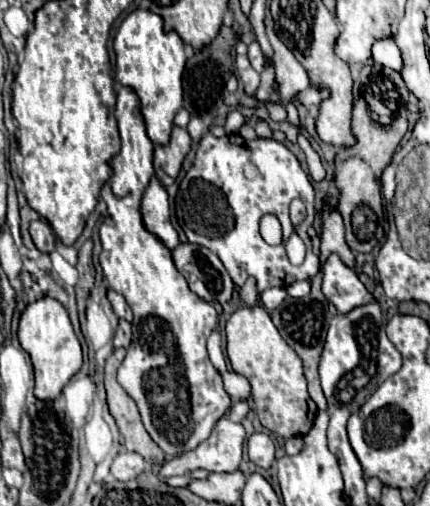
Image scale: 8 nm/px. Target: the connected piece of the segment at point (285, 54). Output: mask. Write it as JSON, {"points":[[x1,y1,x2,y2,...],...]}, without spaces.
{"points":[[267,25,267,37,269,37,271,47,275,51,273,63,275,63,275,73,279,79,281,103,285,105,285,109,289,113,289,123,297,125,299,115,297,115,297,109,291,105,291,97,293,97,293,93,309,87,309,77,307,77,305,69,301,67,301,63,293,57,293,53,289,53,289,47,285,43,281,43,281,39,275,35,271,25]]}

